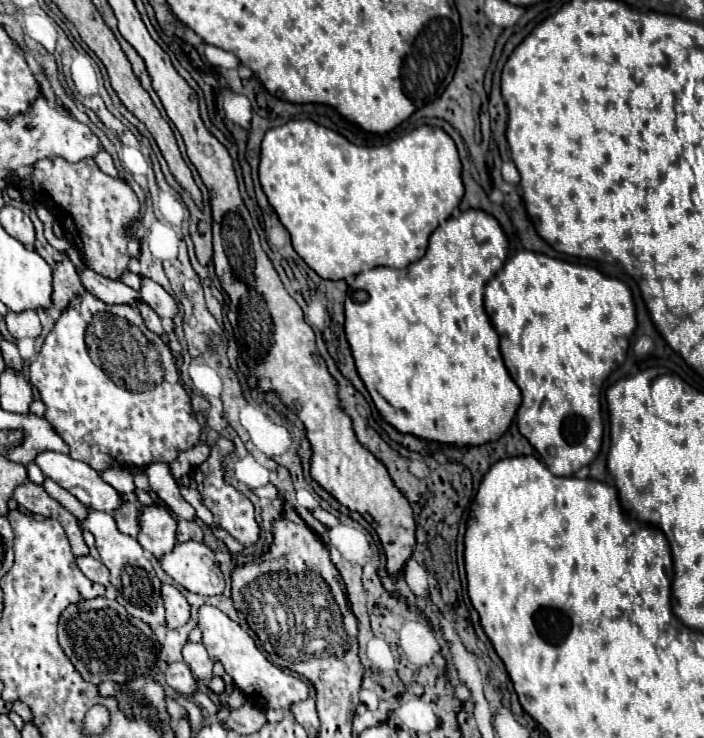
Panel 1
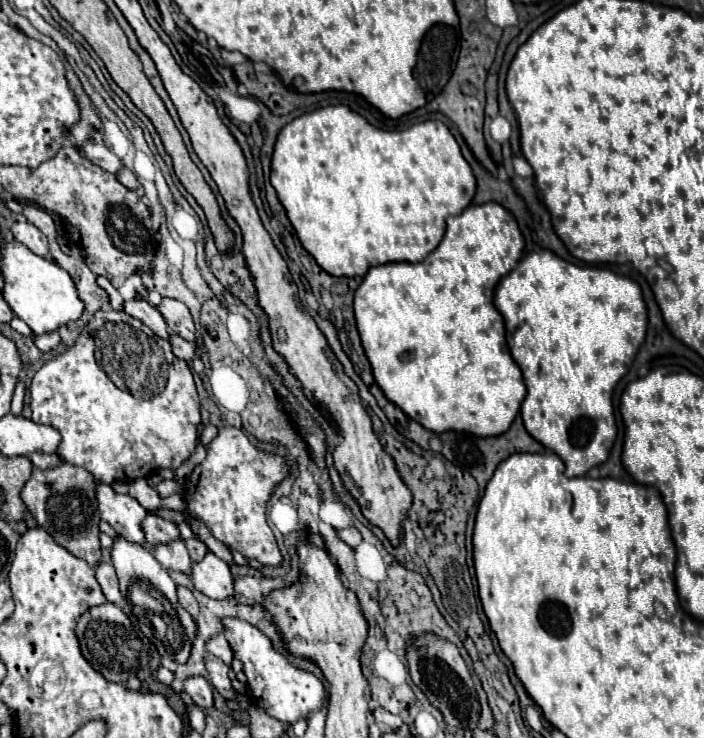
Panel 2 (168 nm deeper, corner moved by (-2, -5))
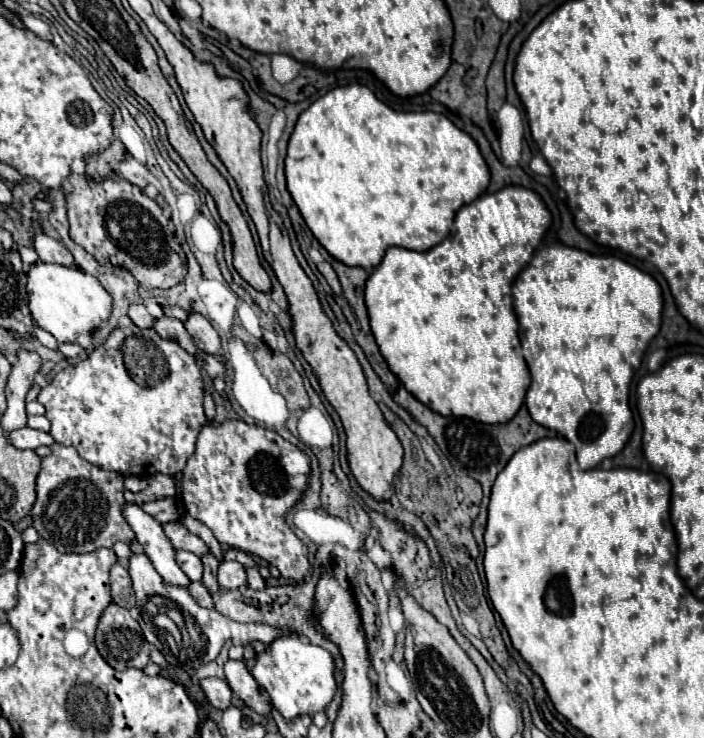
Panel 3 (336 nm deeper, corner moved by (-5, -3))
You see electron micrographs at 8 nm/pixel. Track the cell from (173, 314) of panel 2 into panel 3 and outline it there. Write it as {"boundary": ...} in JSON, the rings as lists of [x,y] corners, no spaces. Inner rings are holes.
{"boundary":[[[191,313],[187,323],[185,323],[185,329],[189,331],[189,335],[193,337],[195,345],[209,353],[209,355],[215,355],[215,357],[221,357],[221,341],[219,341],[219,335],[217,331],[213,329],[213,325],[201,317],[199,313]]]}

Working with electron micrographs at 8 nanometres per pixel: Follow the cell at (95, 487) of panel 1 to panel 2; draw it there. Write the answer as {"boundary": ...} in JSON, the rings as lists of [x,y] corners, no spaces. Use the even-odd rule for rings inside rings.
{"boundary":[[[96,481],[96,501],[98,511],[104,521],[108,521],[126,539],[144,545],[144,533],[140,521],[148,513],[134,497],[116,493],[110,485]]]}

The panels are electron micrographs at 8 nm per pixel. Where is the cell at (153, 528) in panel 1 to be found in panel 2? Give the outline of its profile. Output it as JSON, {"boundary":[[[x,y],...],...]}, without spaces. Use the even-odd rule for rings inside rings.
{"boundary":[[[176,539],[176,543],[160,543],[160,547],[154,547],[154,559],[164,567],[164,569],[174,569],[174,571],[190,571],[190,555],[184,545],[184,539]]]}

